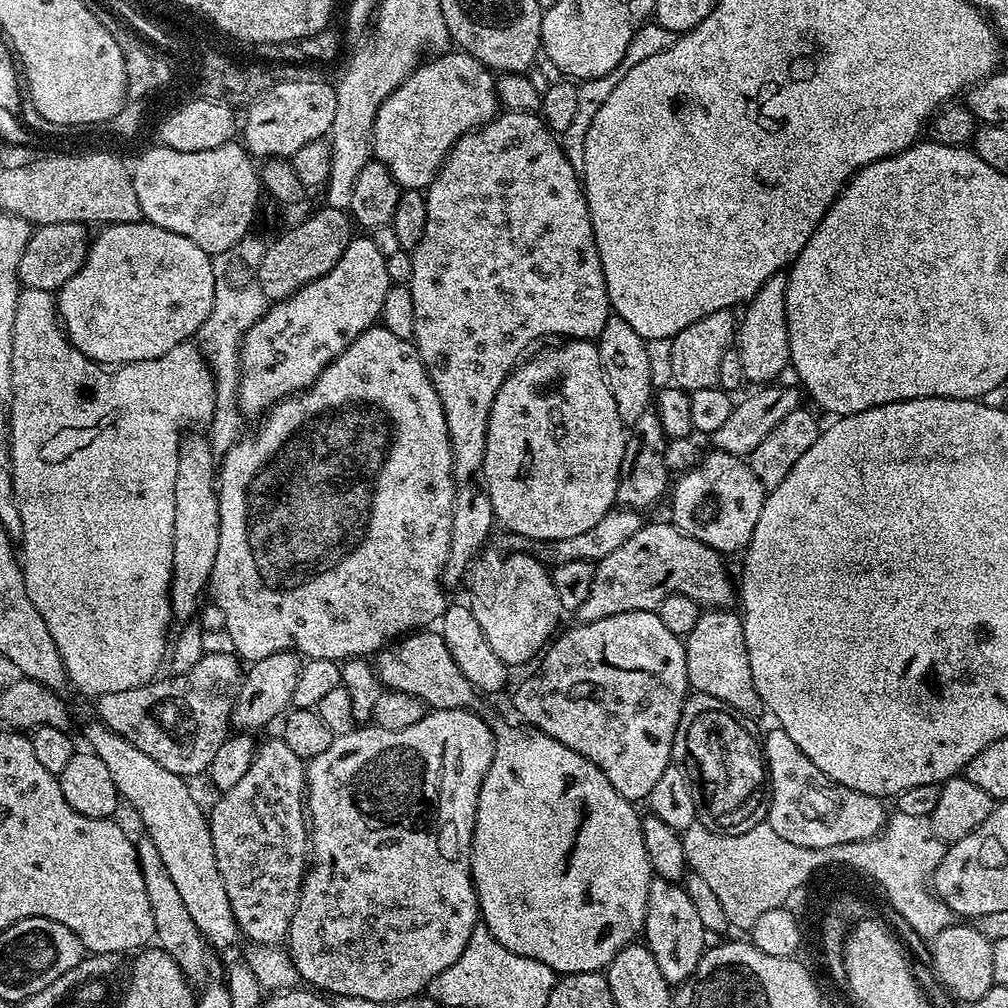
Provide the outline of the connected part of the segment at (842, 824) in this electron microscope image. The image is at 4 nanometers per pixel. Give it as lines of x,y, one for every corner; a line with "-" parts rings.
772,726
768,737
763,737
762,751
766,761
766,780
772,784
772,797
766,800
766,821
774,828
779,837
794,842
795,846
824,848
826,846
841,845
846,842
862,842
874,838
883,830
886,823
886,811
884,812
885,801
878,796
862,794
858,790
850,790
838,782
831,780
786,734
786,730
779,726

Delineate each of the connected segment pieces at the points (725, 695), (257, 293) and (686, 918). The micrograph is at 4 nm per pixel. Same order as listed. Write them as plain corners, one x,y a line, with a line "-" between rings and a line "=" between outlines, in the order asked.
732,610
701,611
698,626
694,626
686,638
686,674
695,691
710,694
710,698
718,698
718,702
726,702
726,706
741,717
749,718
765,711
754,686
754,674
750,674
744,622
=
223,277
222,282
214,286
214,306
197,330
194,343
204,355
210,374
214,378
214,414
206,428
206,439
216,458
222,458
229,452
236,441
241,439
240,420
242,413
238,402
240,389
240,344
244,335
252,329
254,322
262,318
270,301
264,296
255,279
235,280
234,277
=
653,879
648,891
642,940
654,954
654,962
658,962
658,970
662,970
662,978
666,978
668,985
679,986
694,974
706,950
704,936
702,918
698,918
694,902
690,902
684,887
674,880

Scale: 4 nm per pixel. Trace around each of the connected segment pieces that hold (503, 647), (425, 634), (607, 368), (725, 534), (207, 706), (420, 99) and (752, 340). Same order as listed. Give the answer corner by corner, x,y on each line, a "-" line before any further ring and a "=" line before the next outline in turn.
491,550
478,556
469,568
466,580
466,589
470,594
468,605
478,626
486,635
486,640
494,654
502,659
504,664
515,668
520,664
530,661
536,654
549,643
557,631
557,624
562,617
563,608
558,602
558,595
554,590
553,580
549,569
536,560
531,553
503,553
=
416,630
383,647
374,656
377,679
385,689
410,694
429,709
475,709
478,690
464,677
458,664
450,658
444,637
436,630
=
612,314
609,315
606,326
602,326
598,347
600,361
604,367
604,377
610,386
610,394
614,394
614,406
618,406
618,414
625,426
631,426
634,422
638,422
642,414
650,411
650,405
654,400
648,341
640,337
638,330
632,329
630,322
=
712,450
709,453
709,456
708,453
701,455
700,461
688,472
683,473
677,479
680,480
677,484
675,481
671,485
672,516
670,520
678,530
682,530
687,536
698,538
698,542
710,546
716,552
729,554
728,552
738,551
739,553
747,549
754,534
754,526
758,526
758,514
762,514
766,489
762,486
762,482
758,482
747,459
719,450
=
205,651
198,664
186,674
168,674
165,680
156,678
130,690
99,697
98,719
114,734
138,746
142,754
150,754
158,766
166,766
170,774
193,778
199,772
207,773
218,746
230,734
232,704
242,679
241,661
228,652
=
448,50
429,60
432,60
429,64
421,63
413,68
412,73
386,97
382,106
378,106
376,125
372,127
374,160
391,172
401,189
427,189
458,138
479,128
481,124
487,124
498,112
496,80
490,69
478,62
478,58
469,52
=
783,271
776,272
760,287
758,294
747,301
736,329
734,347
742,358
742,374
745,381
753,385
764,386
775,376
780,376
790,368
790,338
786,330
786,286
788,277

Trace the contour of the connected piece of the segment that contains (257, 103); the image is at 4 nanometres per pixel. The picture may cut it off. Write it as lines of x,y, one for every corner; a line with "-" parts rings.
281,79
247,105
242,116
242,143
256,158
291,158
306,142
323,140
331,133
335,113
336,90
331,83

